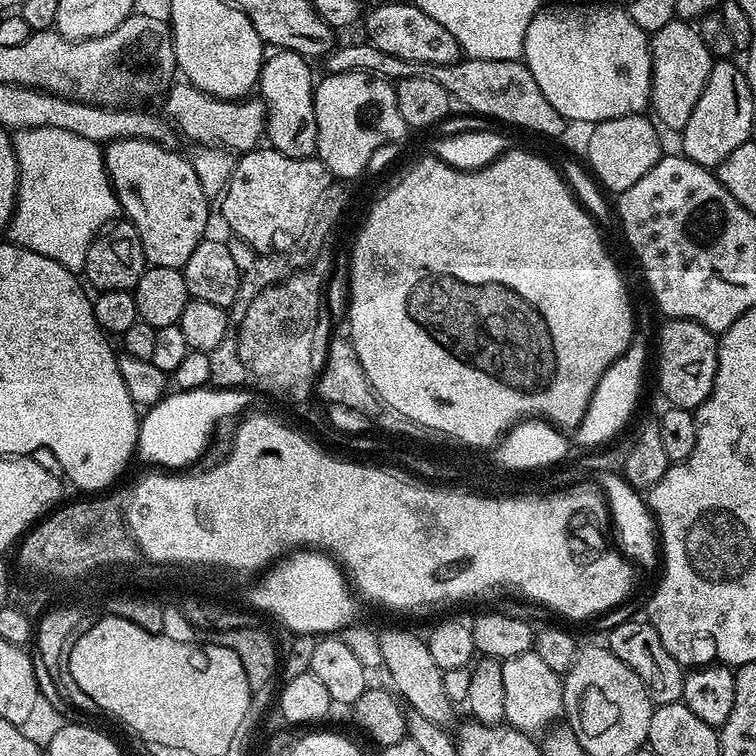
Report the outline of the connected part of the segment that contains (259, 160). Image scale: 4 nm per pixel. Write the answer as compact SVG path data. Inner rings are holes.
M257 146L237 159L236 169L233 170L230 182L219 201L220 212L224 215L229 230L232 231L231 235L249 244L256 253L288 252L300 243L314 205L333 180L332 173L319 158L311 160L286 158L286 154L282 154L274 147Z

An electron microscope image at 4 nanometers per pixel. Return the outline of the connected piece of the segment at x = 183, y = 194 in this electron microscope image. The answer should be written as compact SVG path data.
M114 140L104 148L104 169L112 179L112 188L120 199L127 223L132 224L142 238L145 261L153 268L183 269L190 254L194 254L200 241L205 239L210 198L202 190L191 159L164 147L168 146L155 140Z

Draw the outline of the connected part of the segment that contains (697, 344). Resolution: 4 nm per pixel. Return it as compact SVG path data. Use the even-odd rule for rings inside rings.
M667 319L666 323L660 330L658 330L656 339L658 338L658 384L660 386L661 392L664 394L666 401L671 407L676 408L686 408L689 410L695 410L705 400L710 394L710 390L713 389L714 374L717 373L717 350L719 348L719 341L717 335L712 332L706 331L706 329L698 323L696 320L688 319Z

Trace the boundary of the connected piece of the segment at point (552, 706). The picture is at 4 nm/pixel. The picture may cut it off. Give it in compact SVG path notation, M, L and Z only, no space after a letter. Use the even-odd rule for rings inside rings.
M535 650L503 661L500 668L503 689L506 690L505 721L520 732L529 734L551 729L561 719L560 712L565 711L561 673L550 670L550 666L546 666L546 662L538 658Z

